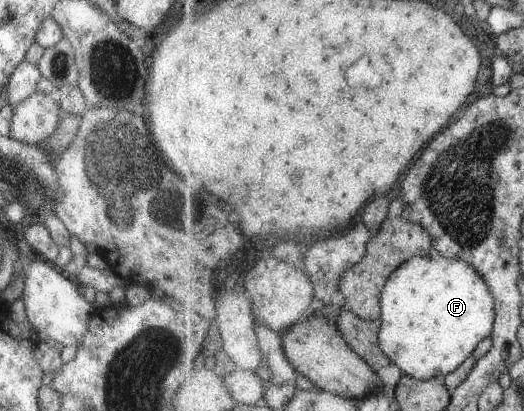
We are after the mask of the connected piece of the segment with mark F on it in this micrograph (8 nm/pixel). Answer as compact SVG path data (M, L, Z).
M433 253L430 256L417 256L413 259L409 259L404 265L401 265L400 269L397 269L396 273L393 273L392 277L389 277L385 288L383 289L383 294L381 295L381 327L379 327L379 347L381 351L389 357L392 364L396 365L401 369L404 374L407 374L419 381L428 381L429 379L449 376L455 369L461 368L461 365L465 364L465 361L469 360L477 350L477 345L481 344L492 335L494 326L496 325L496 301L493 297L493 291L489 289L488 282L485 281L481 273L477 273L477 269L461 259L461 257L443 257L443 255L438 255Z

